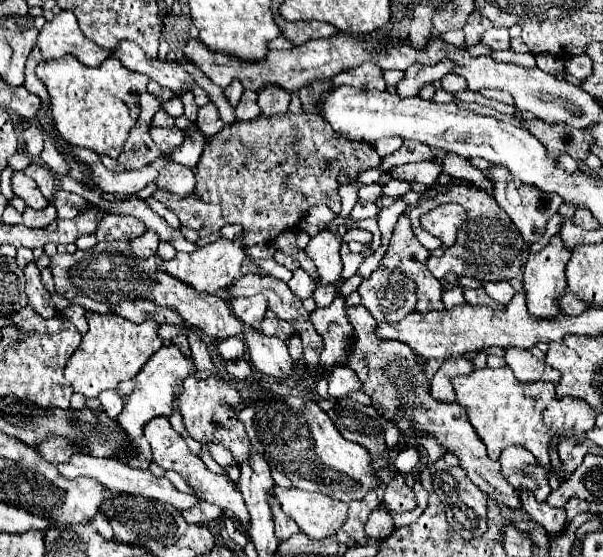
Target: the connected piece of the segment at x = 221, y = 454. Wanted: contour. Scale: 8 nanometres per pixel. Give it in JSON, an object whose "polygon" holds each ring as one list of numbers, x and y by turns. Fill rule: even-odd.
{"polygon":[[205,444,209,448,209,454,213,456,213,460,221,466,221,468,227,468,227,466,239,466,239,462,231,456,231,452,223,446,217,446,217,444]]}

